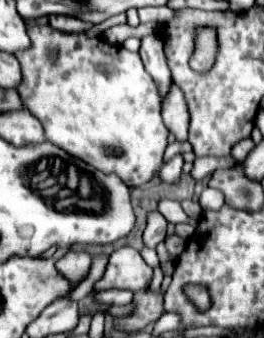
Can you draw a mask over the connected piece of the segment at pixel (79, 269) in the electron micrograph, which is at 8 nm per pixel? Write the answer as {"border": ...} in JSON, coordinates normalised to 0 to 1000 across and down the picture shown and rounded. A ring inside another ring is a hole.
{"border":[[[261,743],[239,766],[223,766],[208,778],[208,790],[269,837],[307,837],[330,820],[337,796],[345,796],[345,760],[330,749]]]}

